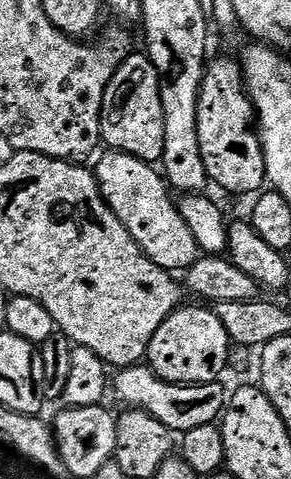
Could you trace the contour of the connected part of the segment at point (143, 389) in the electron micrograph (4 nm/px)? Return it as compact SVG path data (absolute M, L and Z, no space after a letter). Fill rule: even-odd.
M137 365L117 370L114 375L114 395L121 399L128 409L139 409L150 413L162 425L169 427L174 433L183 433L190 429L198 429L198 425L216 423L223 416L230 398L224 392L223 382L214 383L165 383L159 379L151 367Z

